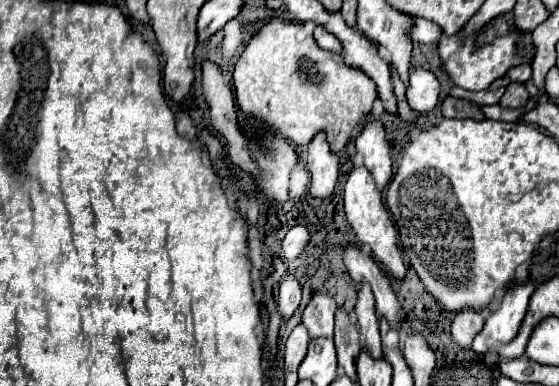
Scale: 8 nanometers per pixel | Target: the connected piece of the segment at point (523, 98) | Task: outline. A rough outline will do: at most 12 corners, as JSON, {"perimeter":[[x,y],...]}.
{"perimeter":[[508,84],[500,106],[514,110],[528,102],[526,88]]}

